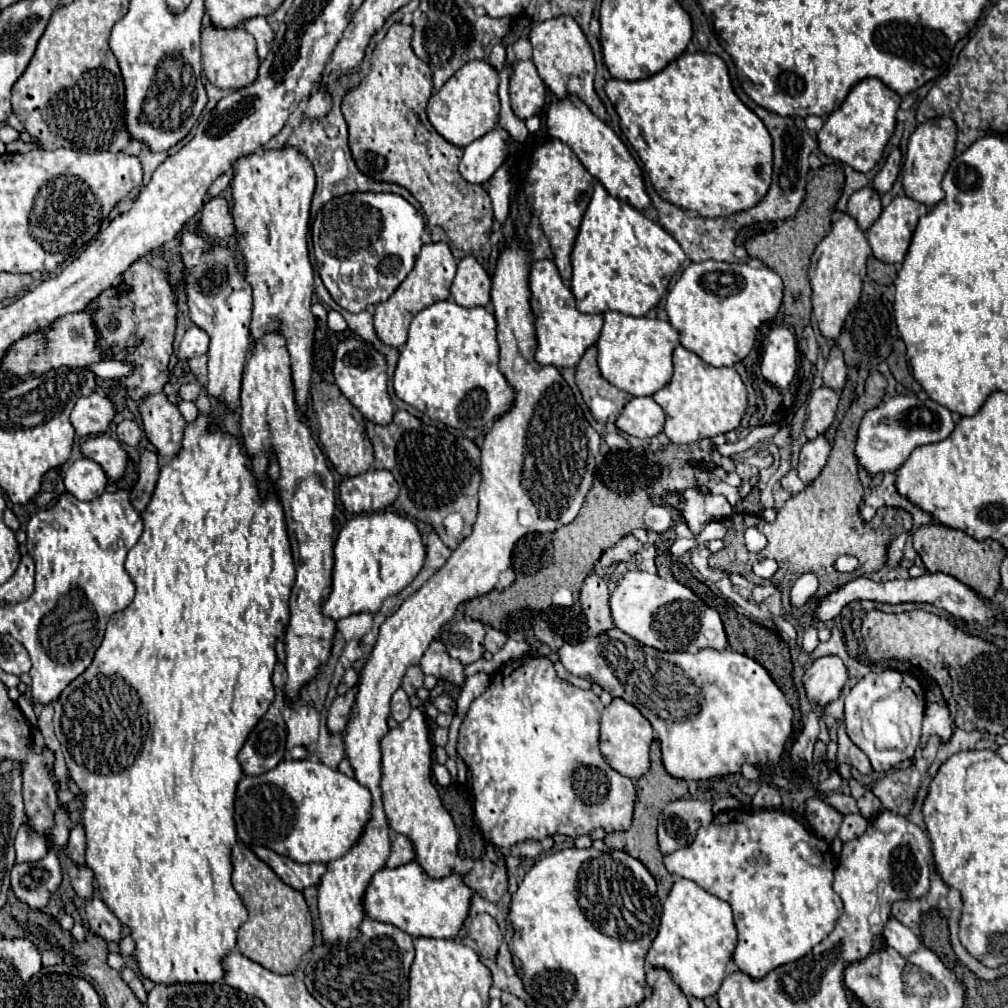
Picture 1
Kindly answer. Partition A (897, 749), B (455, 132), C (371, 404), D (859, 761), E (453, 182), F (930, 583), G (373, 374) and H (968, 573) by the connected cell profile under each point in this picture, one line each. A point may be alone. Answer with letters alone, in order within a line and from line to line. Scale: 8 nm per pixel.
A
B
C G
D
E
F
H

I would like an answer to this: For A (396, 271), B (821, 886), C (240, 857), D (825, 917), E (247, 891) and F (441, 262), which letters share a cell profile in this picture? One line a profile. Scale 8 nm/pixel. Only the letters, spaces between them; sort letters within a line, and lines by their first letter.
A
B D
C E
F

